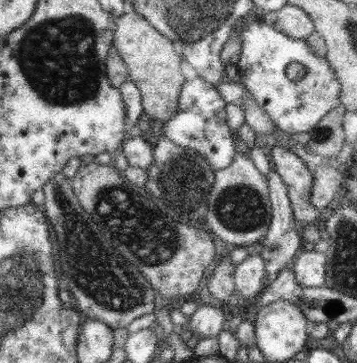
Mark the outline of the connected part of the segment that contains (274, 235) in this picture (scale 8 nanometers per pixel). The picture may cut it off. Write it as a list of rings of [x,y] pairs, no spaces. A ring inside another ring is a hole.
[[[272,165],[269,173],[269,181],[267,182],[268,189],[270,190],[269,199],[272,205],[272,219],[263,239],[262,250],[260,250],[261,258],[263,258],[265,263],[266,284],[273,282],[277,278],[280,270],[290,266],[294,257],[305,247],[303,236],[300,236],[299,232],[295,230],[297,228],[297,222],[295,222],[296,218],[292,212],[286,184],[283,182],[281,176],[276,173]]]

